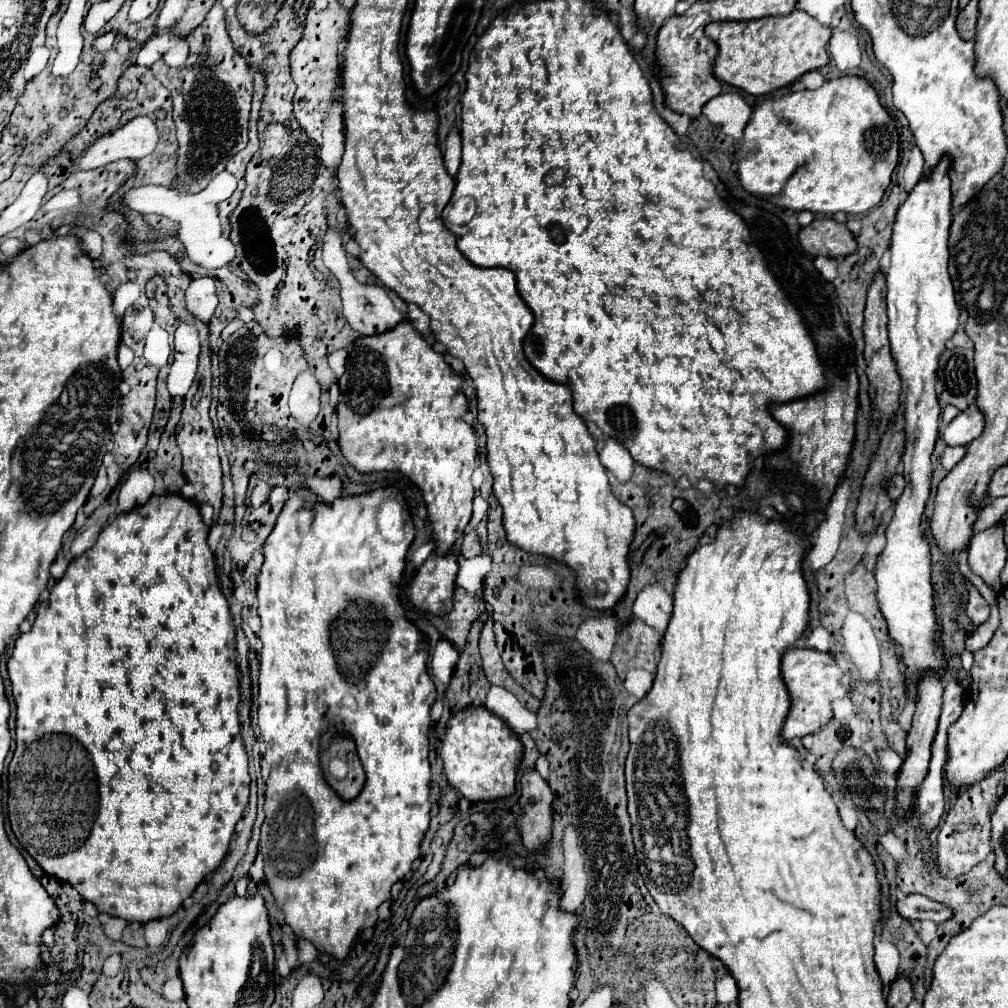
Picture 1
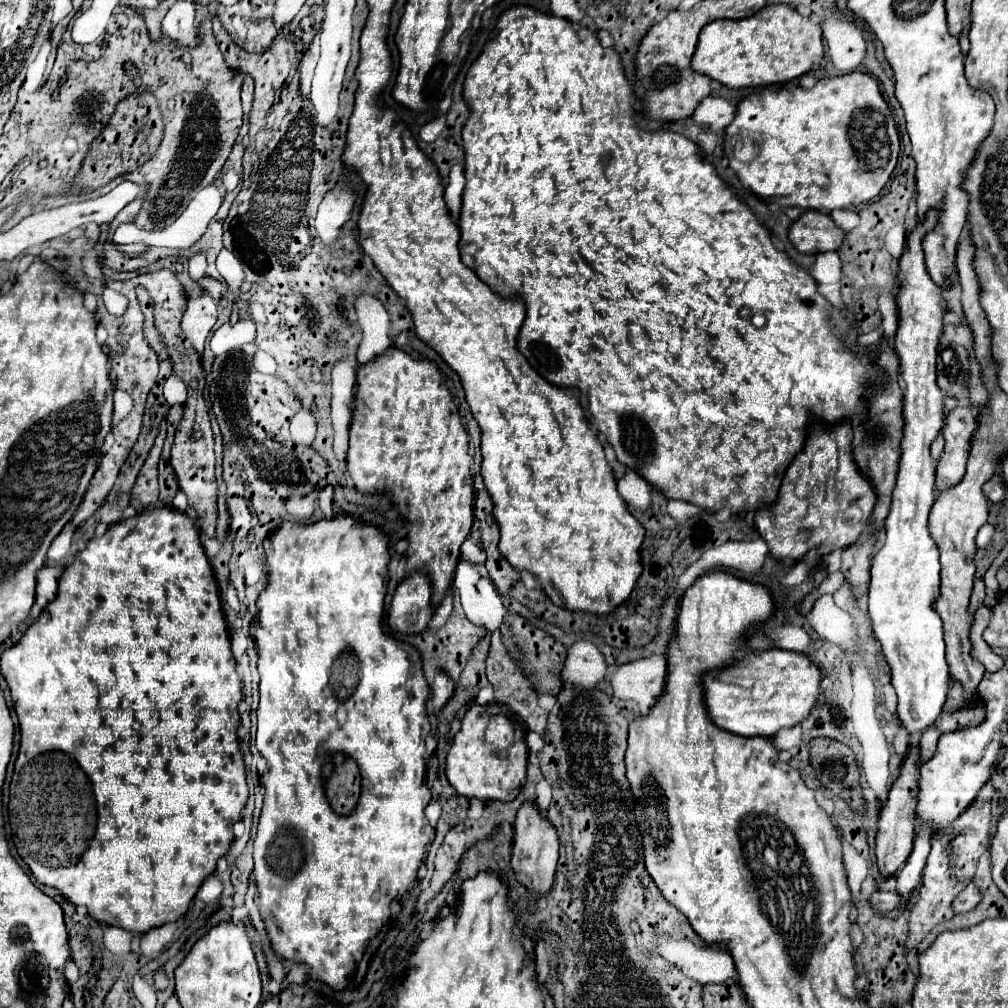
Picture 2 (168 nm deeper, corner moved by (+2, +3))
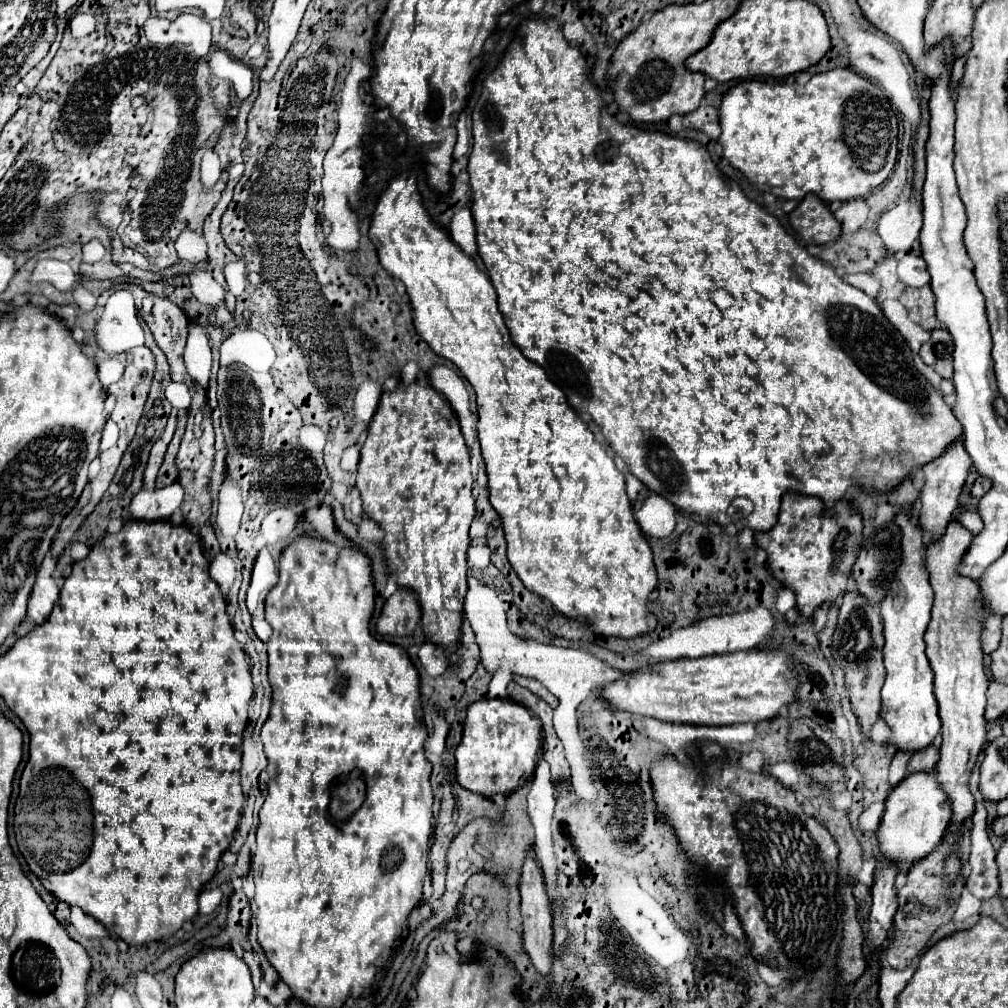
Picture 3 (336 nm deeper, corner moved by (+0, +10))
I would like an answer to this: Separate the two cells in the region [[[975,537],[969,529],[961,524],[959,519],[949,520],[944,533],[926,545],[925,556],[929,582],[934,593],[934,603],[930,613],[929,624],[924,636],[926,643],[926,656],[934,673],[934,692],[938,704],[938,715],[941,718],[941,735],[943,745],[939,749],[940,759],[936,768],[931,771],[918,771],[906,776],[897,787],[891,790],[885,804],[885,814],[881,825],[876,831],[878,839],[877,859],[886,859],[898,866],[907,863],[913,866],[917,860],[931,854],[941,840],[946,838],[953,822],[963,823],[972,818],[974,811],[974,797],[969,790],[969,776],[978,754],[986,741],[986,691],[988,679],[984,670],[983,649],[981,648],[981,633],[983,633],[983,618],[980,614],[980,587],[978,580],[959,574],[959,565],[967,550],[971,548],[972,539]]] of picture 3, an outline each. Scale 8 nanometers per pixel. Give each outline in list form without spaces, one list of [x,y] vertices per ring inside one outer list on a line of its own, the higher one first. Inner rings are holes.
[[[959,519],[949,520],[944,533],[926,545],[925,556],[934,603],[924,636],[926,656],[934,673],[934,692],[941,718],[943,745],[936,765],[939,784],[952,801],[952,822],[963,823],[972,818],[974,797],[969,790],[969,776],[978,754],[986,741],[986,691],[988,679],[984,670],[981,633],[983,618],[980,614],[980,587],[978,580],[959,574],[959,565],[975,537]]]
[[[935,769],[906,776],[891,790],[884,804],[885,814],[875,834],[879,843],[877,859],[886,859],[898,866],[903,863],[913,866],[917,860],[931,854],[950,830],[954,815],[952,801],[948,800],[947,793],[939,784]]]

